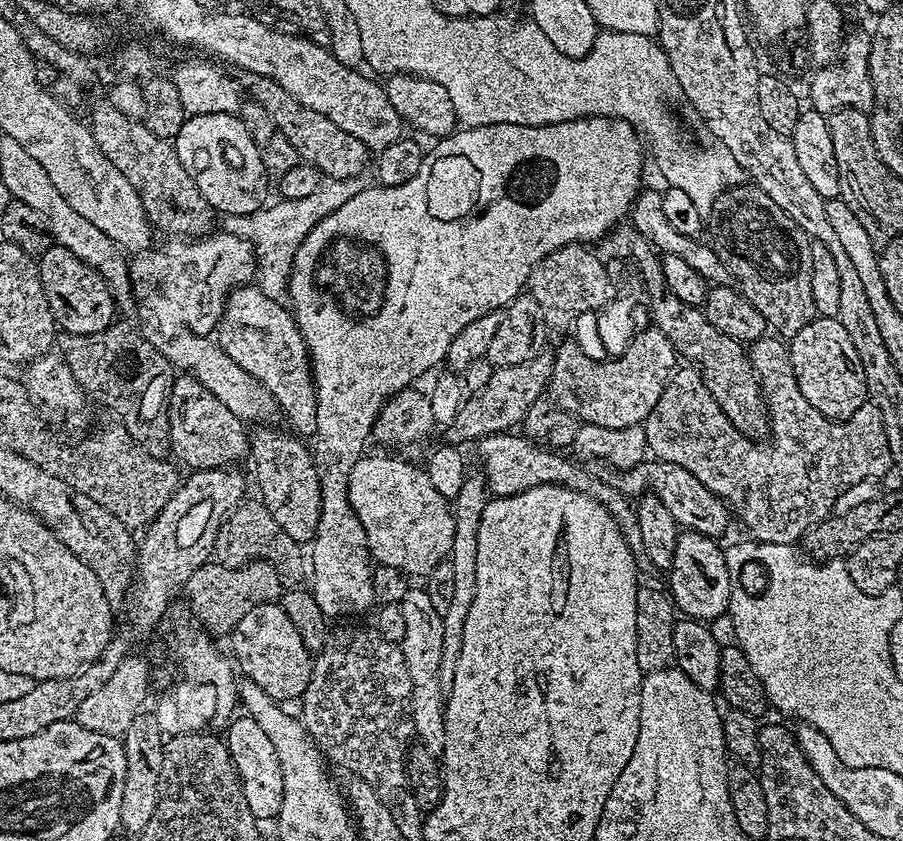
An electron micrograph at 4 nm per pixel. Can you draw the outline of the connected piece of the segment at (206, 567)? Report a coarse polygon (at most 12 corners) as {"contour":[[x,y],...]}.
{"contour":[[267,560],[203,564],[185,582],[205,633],[227,637],[242,614],[286,591]]}

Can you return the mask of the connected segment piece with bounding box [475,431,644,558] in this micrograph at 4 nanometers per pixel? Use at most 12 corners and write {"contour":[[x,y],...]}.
{"contour":[[511,431],[475,445],[493,497],[557,484],[594,498],[644,556],[633,501]]}

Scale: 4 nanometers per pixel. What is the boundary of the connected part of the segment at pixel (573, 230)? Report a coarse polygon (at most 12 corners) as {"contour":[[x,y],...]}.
{"contour":[[632,121],[478,124],[306,234],[322,614],[376,604],[385,400],[631,213]]}

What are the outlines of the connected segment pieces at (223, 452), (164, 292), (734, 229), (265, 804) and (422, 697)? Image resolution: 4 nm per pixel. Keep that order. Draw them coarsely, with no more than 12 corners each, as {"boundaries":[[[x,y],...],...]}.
{"boundaries":[[[192,376],[173,379],[171,455],[236,466],[250,432]],[[231,230],[133,255],[135,299],[193,336],[258,272]],[[751,182],[706,232],[773,333],[818,313],[813,241]],[[247,714],[226,743],[246,806],[258,822],[282,808],[282,766]],[[416,586],[400,599],[412,721],[444,723],[444,617]]]}

